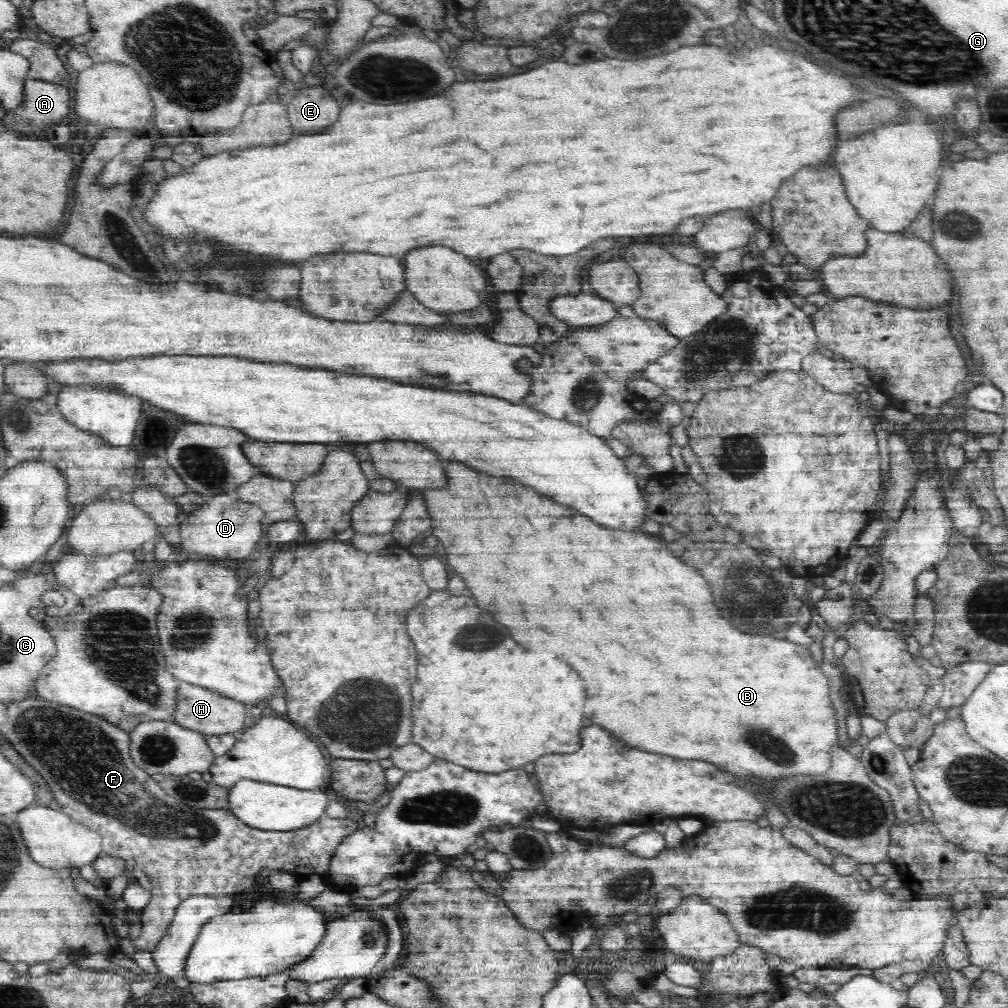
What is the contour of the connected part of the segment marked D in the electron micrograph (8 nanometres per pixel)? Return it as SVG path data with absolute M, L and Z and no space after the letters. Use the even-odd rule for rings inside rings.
M222 492L206 497L192 512L187 520L179 523L180 546L191 554L209 556L217 559L246 558L256 546L262 533L263 510L259 504L240 500L233 492Z

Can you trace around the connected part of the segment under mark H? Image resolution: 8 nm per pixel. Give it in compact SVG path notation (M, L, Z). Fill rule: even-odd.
M178 679L176 692L174 692L174 708L170 721L184 728L199 732L204 735L239 734L246 722L246 712L249 705L228 698L209 688L204 688L192 682Z

